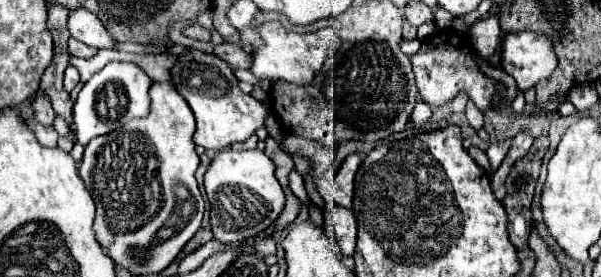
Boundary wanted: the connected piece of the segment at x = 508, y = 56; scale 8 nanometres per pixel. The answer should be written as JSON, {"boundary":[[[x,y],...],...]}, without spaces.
{"boundary":[[[538,32],[506,34],[500,50],[502,70],[516,80],[522,92],[534,88],[540,80],[546,80],[558,64],[554,48],[550,48],[550,40]]]}

